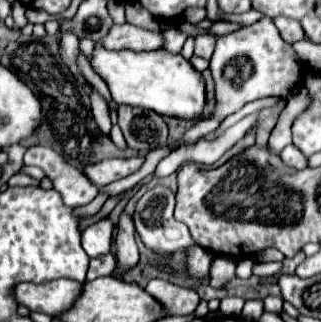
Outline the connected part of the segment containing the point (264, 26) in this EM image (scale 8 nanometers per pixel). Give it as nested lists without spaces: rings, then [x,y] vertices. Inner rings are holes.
[[[262,17],[260,21],[240,27],[238,31],[226,33],[226,35],[212,35],[216,39],[216,49],[210,59],[210,69],[214,75],[214,85],[216,85],[216,109],[212,115],[202,117],[200,121],[194,123],[192,129],[188,129],[182,137],[186,143],[194,143],[206,133],[214,131],[224,117],[236,113],[242,105],[270,97],[270,95],[290,95],[294,87],[300,83],[300,73],[304,69],[302,59],[294,51],[292,45],[284,43],[280,39],[280,33],[274,25],[272,19]]]

